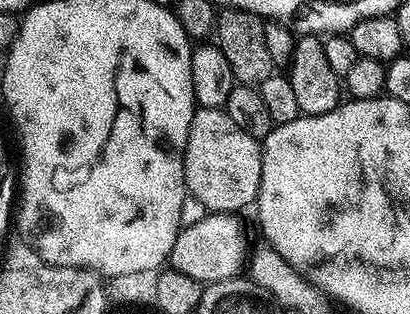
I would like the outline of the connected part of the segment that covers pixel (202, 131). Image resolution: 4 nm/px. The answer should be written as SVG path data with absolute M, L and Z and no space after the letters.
M195 108L186 136L186 149L182 152L182 166L187 194L200 199L211 213L235 214L258 200L262 174L259 138L248 135L248 131L240 131L240 127L228 119L225 108Z

